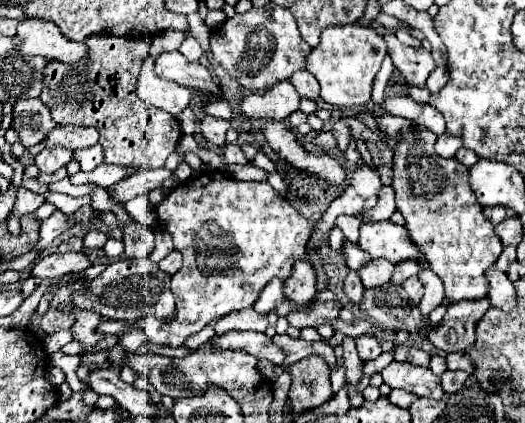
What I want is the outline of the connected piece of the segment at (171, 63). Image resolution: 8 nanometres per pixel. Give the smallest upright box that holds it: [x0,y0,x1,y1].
[155,51,221,97]

